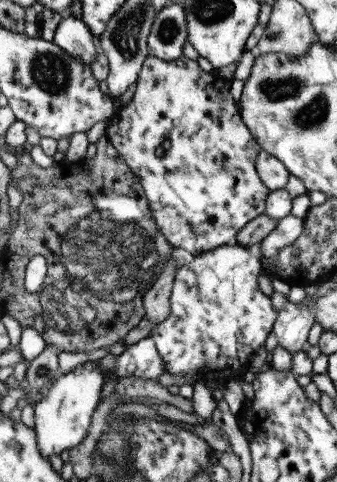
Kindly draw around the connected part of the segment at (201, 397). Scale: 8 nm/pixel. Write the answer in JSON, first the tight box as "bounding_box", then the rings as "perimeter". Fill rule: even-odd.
{"bounding_box":[150,243,278,420],"perimeter":[[[233,243],[208,250],[197,255],[193,262],[176,271],[170,299],[171,313],[150,332],[158,353],[165,362],[165,373],[173,376],[193,376],[193,407],[195,414],[204,420],[211,419],[218,402],[213,397],[213,384],[218,387],[229,380],[242,381],[249,372],[249,358],[266,344],[274,328],[278,312],[272,301],[259,289],[258,278],[262,275],[260,257],[255,249]]]}

